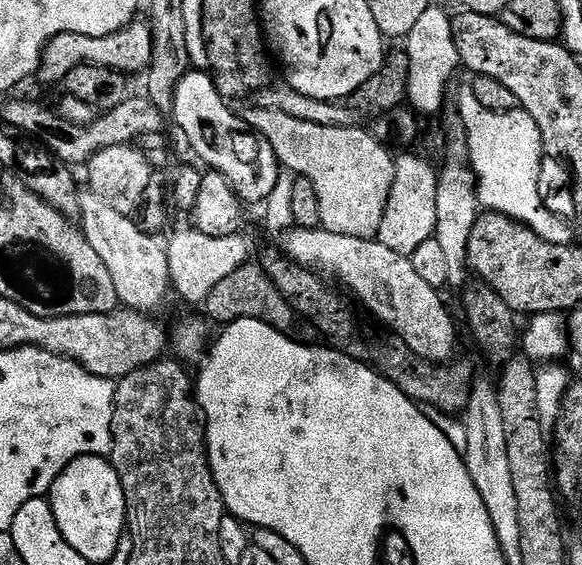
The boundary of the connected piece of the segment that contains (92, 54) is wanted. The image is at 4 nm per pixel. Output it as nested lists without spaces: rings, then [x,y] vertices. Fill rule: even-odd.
[[[133,21],[121,31],[115,31],[102,37],[90,37],[78,33],[62,33],[54,37],[44,47],[40,55],[40,69],[38,79],[44,83],[63,84],[66,73],[70,69],[79,67],[105,67],[125,73],[132,71],[147,72],[151,65],[152,54],[154,53],[154,41],[152,40],[151,28],[147,22]]]

